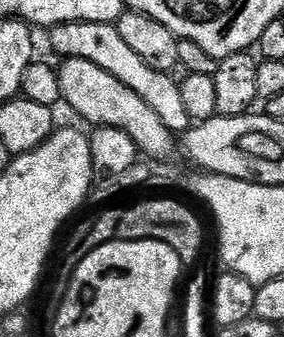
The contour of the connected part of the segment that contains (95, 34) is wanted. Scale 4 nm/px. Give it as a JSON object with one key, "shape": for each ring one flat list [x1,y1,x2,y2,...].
{"shape":[[80,22,79,24,59,24,49,29,50,44,59,52,59,57,68,60,87,60,100,70,108,70,112,78,124,82,128,90,136,90,152,110,160,116,160,122,168,126,168,130,175,134,185,134,190,131,192,121,188,118,188,110,184,110,184,101,180,95,180,83,168,72,152,70,144,58,138,57,133,50,120,38,117,27,112,24,97,24,96,22]]}

